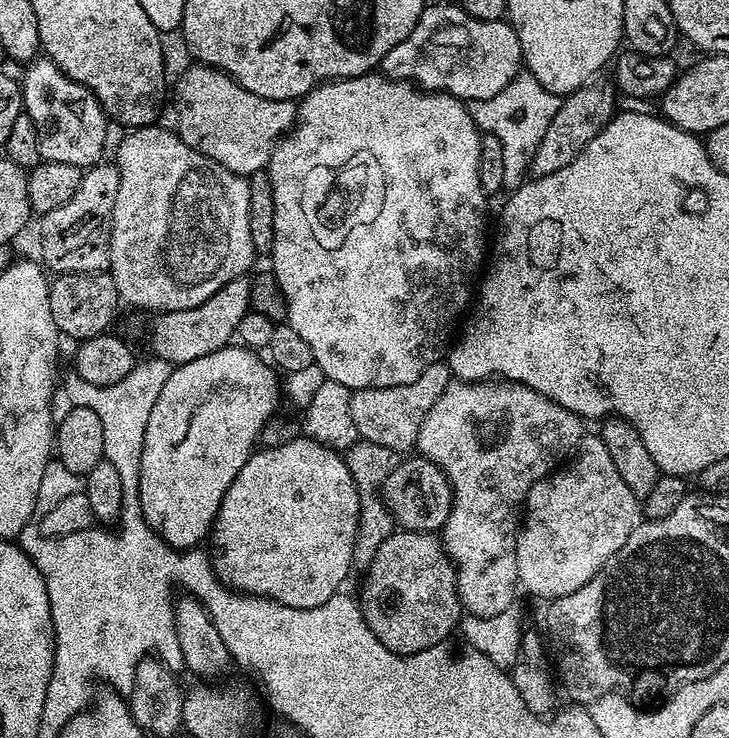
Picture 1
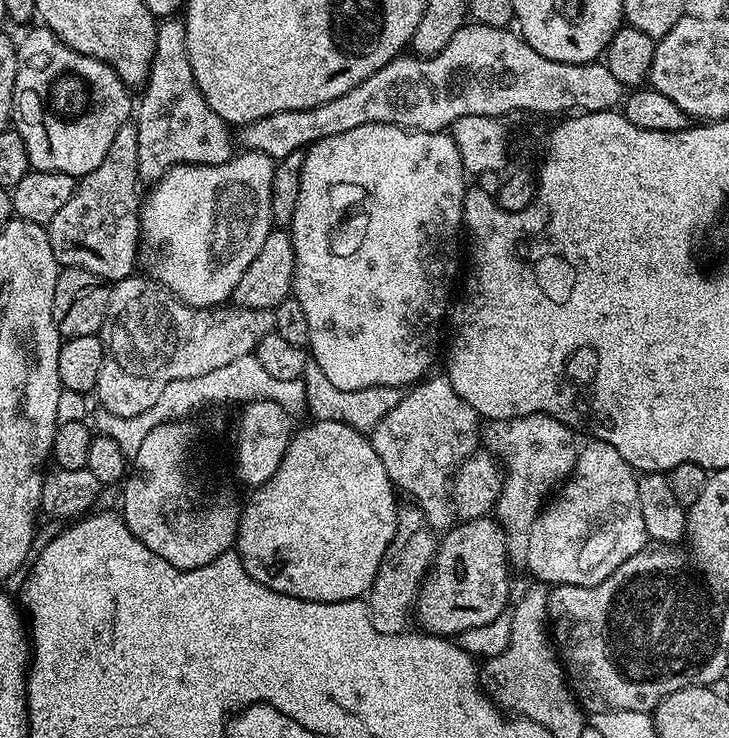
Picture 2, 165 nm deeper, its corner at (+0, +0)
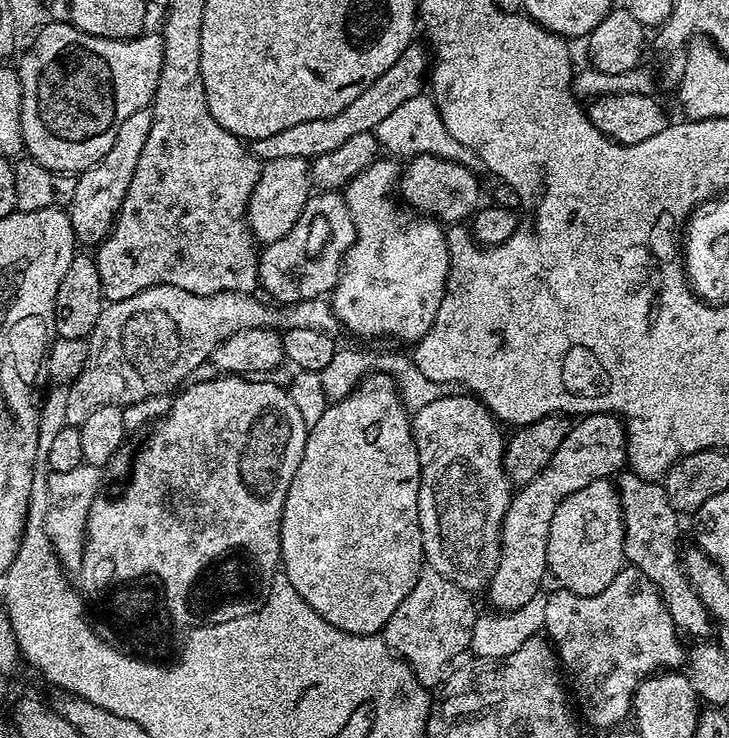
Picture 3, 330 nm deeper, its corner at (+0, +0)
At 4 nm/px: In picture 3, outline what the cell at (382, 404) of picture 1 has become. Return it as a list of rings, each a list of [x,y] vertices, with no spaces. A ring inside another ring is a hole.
[[[445,394],[442,398],[434,398],[428,406],[422,406],[411,417],[412,437],[418,450],[418,462],[420,463],[420,489],[418,490],[418,526],[422,530],[422,546],[424,547],[424,558],[429,569],[445,576],[447,580],[453,580],[455,584],[469,594],[483,593],[487,589],[488,581],[492,579],[494,570],[500,564],[500,527],[504,521],[506,510],[510,506],[514,495],[514,485],[509,479],[508,472],[504,467],[504,450],[506,436],[500,433],[501,425],[495,416],[489,412],[486,405],[480,403],[471,394],[460,394],[464,396],[452,396]]]

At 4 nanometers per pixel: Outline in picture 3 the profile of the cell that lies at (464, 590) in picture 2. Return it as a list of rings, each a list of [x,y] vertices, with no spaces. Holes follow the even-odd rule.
[[[613,412],[579,417],[569,427],[549,464],[530,483],[515,489],[504,515],[500,527],[500,564],[486,589],[486,597],[497,613],[518,611],[535,596],[541,595],[544,576],[549,575],[550,522],[560,503],[570,498],[570,494],[582,490],[582,486],[590,486],[590,482],[607,480],[623,473],[627,464],[628,431],[623,420]]]

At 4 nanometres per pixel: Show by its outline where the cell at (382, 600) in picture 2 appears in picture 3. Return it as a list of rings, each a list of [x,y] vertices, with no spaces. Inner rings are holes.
[[[424,570],[414,582],[410,594],[402,598],[402,606],[390,614],[390,622],[386,622],[382,630],[383,638],[388,647],[411,666],[421,684],[439,685],[446,675],[445,669],[460,658],[455,656],[469,651],[478,617],[472,600],[473,597],[453,580],[447,580],[433,570]]]

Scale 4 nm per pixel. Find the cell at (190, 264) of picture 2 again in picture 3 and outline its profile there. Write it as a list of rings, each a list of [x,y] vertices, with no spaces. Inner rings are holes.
[[[274,158],[260,169],[260,177],[250,194],[248,228],[261,245],[278,242],[298,222],[310,195],[309,161],[302,158]]]

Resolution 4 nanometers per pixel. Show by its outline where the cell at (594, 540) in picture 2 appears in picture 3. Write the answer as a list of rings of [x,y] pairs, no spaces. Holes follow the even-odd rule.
[[[611,479],[590,482],[590,486],[582,486],[570,498],[566,498],[554,510],[554,518],[550,522],[550,542],[548,543],[548,571],[557,576],[563,587],[580,596],[597,596],[619,574],[624,558],[624,511],[620,505],[620,493]]]

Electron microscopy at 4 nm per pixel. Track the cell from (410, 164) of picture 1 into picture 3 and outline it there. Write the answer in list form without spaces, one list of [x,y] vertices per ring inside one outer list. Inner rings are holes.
[[[377,158],[373,164],[366,166],[366,170],[362,170],[362,174],[355,176],[342,192],[356,227],[356,241],[344,256],[340,277],[330,293],[330,303],[345,329],[349,328],[354,335],[365,336],[368,340],[376,340],[379,336],[393,336],[396,340],[409,342],[421,340],[430,330],[438,314],[438,306],[442,306],[444,301],[444,289],[448,286],[448,267],[452,264],[452,255],[448,253],[445,229],[441,221],[392,201],[392,192],[394,196],[401,175],[401,165],[395,159]]]

